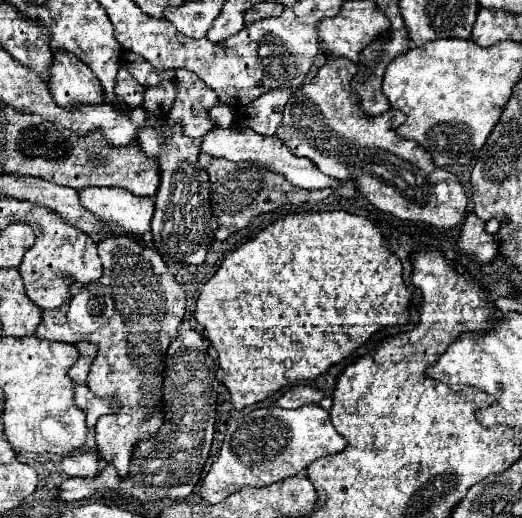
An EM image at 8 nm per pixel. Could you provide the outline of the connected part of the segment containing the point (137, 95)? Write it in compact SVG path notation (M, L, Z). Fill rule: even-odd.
M119 69L117 73L117 83L115 83L115 93L121 101L125 101L131 107L141 107L143 105L143 95L145 87L139 85L125 69Z

